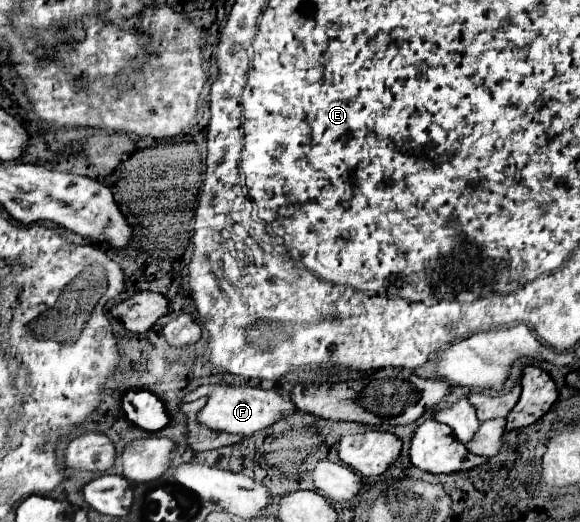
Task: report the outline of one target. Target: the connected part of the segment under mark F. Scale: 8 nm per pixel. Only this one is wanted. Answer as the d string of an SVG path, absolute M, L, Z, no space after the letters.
M204 384L196 390L188 392L182 402L196 400L200 396L210 396L208 404L198 412L198 424L214 430L214 432L228 432L228 434L254 434L270 424L274 424L282 414L294 412L294 404L290 400L284 400L274 390L262 390L262 388L248 388L248 386L226 386L226 384Z

